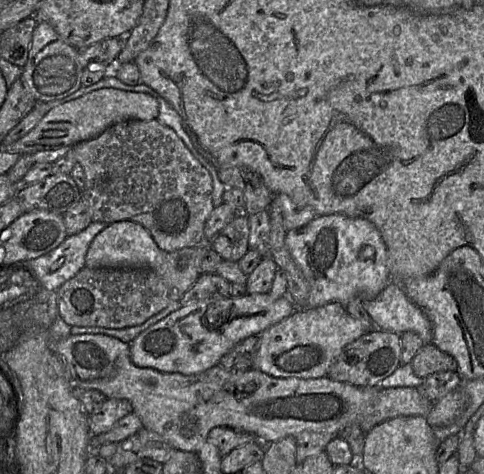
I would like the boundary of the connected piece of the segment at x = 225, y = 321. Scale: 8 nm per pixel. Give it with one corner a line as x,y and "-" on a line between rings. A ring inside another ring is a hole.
268,293
239,297
213,297
182,305
178,310
151,325
129,343
130,357
134,365
153,368
164,373
194,375
217,364
236,344
249,336
258,336
272,325
290,316
296,307
288,295
273,299

